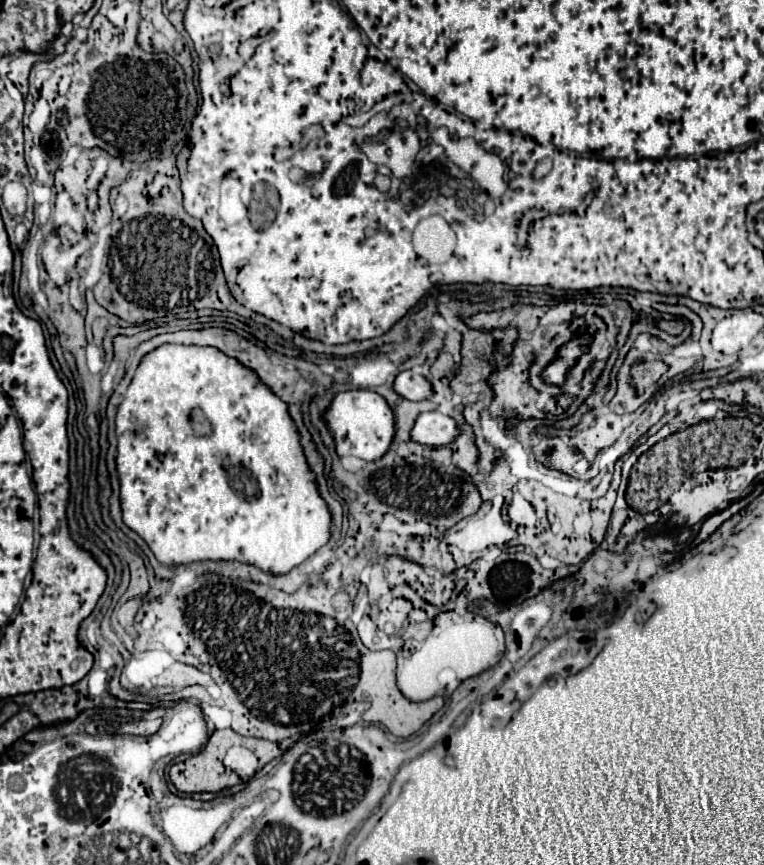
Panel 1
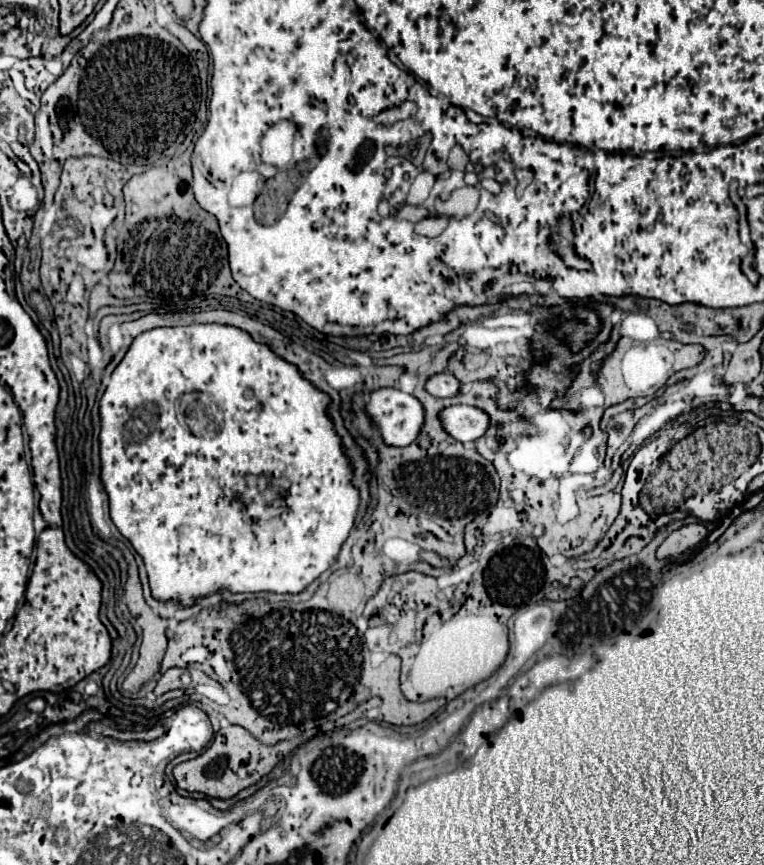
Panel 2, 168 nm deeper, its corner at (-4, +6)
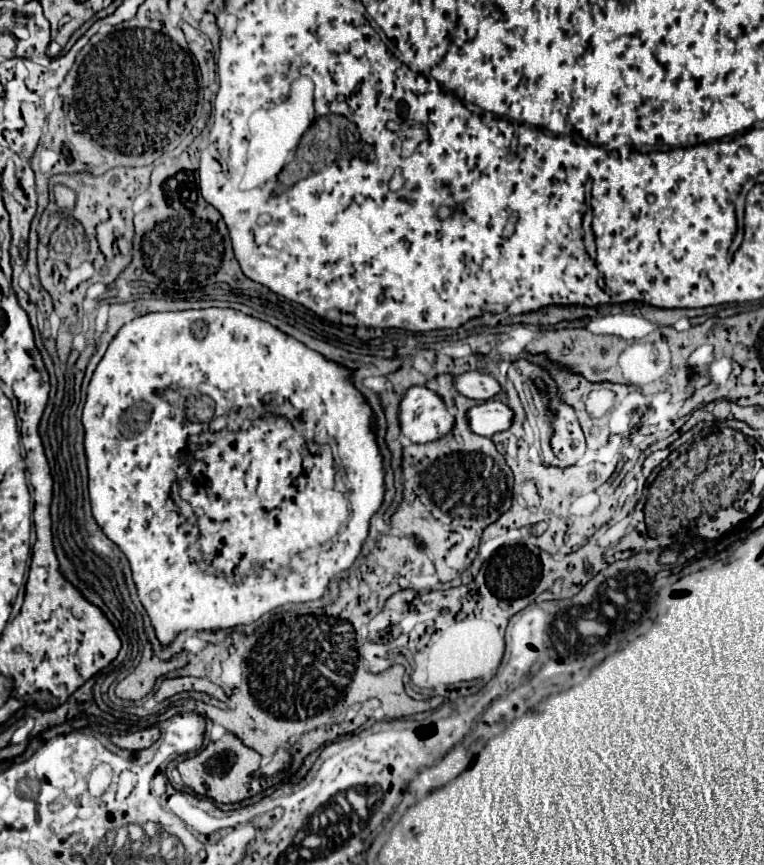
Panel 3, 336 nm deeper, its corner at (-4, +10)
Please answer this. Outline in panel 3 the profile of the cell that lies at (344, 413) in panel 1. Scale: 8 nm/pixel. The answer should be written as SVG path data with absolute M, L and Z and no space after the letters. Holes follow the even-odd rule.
M411 387L399 405L399 423L401 423L401 433L409 441L431 443L431 441L445 437L453 429L455 417L445 407L445 401L441 395L437 395L435 391L431 391L427 387Z

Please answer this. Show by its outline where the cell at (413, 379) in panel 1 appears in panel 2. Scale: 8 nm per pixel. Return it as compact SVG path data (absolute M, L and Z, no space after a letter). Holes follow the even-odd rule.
M435 373L427 379L425 391L429 391L433 397L453 397L459 391L459 385L451 373Z

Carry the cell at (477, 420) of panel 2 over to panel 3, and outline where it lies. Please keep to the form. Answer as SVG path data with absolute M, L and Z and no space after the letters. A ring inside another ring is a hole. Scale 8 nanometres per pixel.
M485 401L473 409L469 409L469 427L477 435L493 437L495 433L503 433L513 425L513 409L501 401Z

